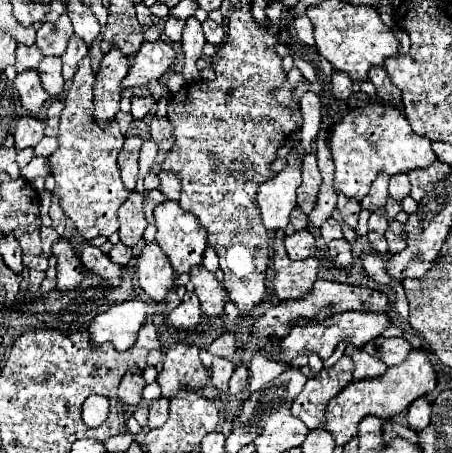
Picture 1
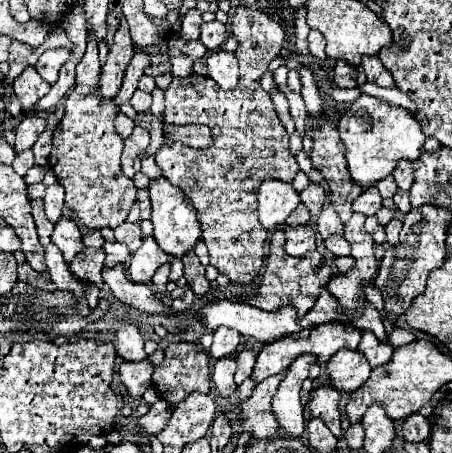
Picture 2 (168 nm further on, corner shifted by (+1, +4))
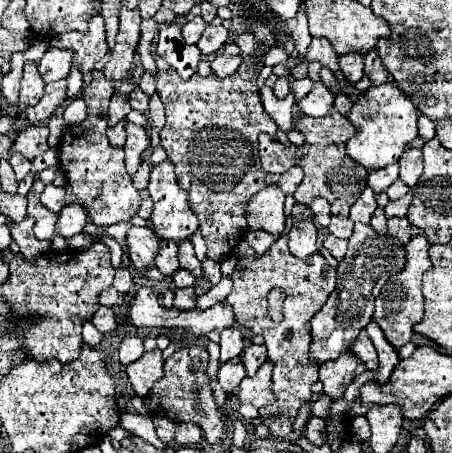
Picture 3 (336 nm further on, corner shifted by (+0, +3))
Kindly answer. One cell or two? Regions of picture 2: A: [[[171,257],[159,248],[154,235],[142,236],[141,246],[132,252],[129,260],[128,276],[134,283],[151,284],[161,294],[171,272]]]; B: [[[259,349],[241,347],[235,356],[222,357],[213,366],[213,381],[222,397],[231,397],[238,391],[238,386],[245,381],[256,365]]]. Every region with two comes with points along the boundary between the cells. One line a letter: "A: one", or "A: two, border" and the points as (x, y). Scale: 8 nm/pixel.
A: two, border (169, 262), (166, 261), (160, 266), (151, 277), (151, 283)
B: two, border (235, 356), (236, 369), (233, 379), (237, 386)

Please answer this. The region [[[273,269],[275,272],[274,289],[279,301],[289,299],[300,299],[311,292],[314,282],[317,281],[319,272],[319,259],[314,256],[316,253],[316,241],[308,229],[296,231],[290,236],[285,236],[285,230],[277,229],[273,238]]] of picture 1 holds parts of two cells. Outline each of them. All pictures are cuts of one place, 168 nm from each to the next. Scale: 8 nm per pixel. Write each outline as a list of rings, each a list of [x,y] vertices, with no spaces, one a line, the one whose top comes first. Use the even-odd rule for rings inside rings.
[[[277,229],[273,238],[273,283],[279,301],[306,297],[317,281],[320,262],[315,256],[295,262],[288,257],[284,240],[285,230]]]
[[[302,229],[290,236],[285,236],[284,244],[288,257],[291,257],[295,262],[313,257],[317,250],[316,241],[308,229]]]

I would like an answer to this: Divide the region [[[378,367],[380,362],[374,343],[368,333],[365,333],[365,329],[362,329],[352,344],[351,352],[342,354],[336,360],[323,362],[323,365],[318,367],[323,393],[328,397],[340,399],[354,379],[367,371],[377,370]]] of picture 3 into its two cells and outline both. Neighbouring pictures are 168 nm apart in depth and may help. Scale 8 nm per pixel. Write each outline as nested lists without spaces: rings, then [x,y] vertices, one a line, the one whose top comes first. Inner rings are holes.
[[[362,329],[361,334],[358,334],[358,338],[352,344],[351,351],[364,362],[367,371],[374,371],[380,367],[374,343],[370,340],[368,333],[365,333],[365,329]]]
[[[352,351],[342,354],[336,360],[323,362],[318,369],[323,393],[334,399],[340,399],[348,385],[367,372],[364,362],[357,358]]]

